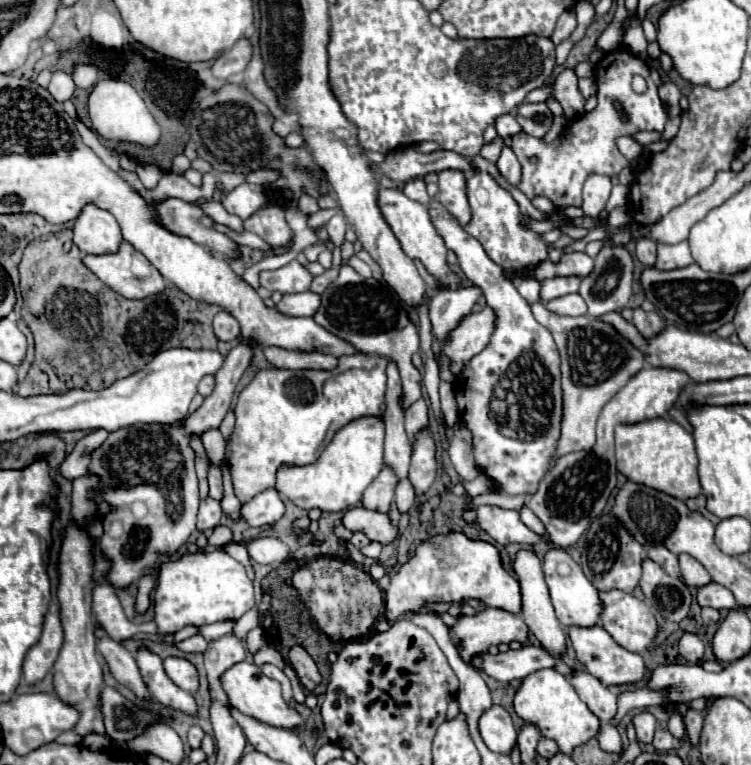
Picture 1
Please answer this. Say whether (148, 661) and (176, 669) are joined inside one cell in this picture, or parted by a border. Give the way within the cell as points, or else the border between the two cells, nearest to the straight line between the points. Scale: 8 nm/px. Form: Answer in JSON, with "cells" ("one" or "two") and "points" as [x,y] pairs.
{"cells":"two","points":[[163,660],[163,667],[168,678],[178,688],[192,694]]}

